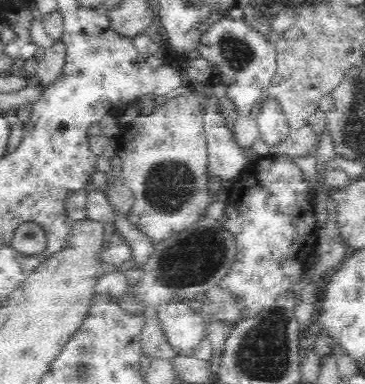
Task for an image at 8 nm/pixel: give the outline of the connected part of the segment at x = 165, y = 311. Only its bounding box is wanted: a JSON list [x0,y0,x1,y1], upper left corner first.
[156,301,207,356]

